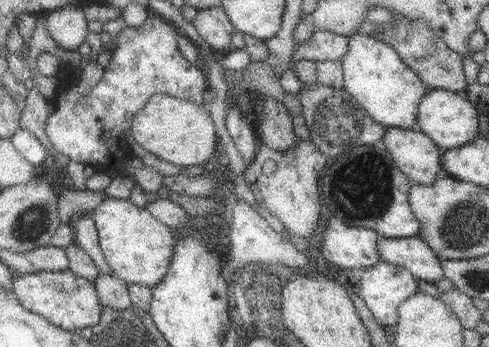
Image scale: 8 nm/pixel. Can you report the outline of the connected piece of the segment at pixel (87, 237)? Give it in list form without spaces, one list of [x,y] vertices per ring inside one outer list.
[[[87,214],[86,216],[76,218],[74,223],[77,229],[76,243],[82,246],[95,259],[96,265],[100,268],[101,276],[114,276],[114,273],[108,267],[106,254],[101,244],[101,235],[99,227],[94,215]]]

